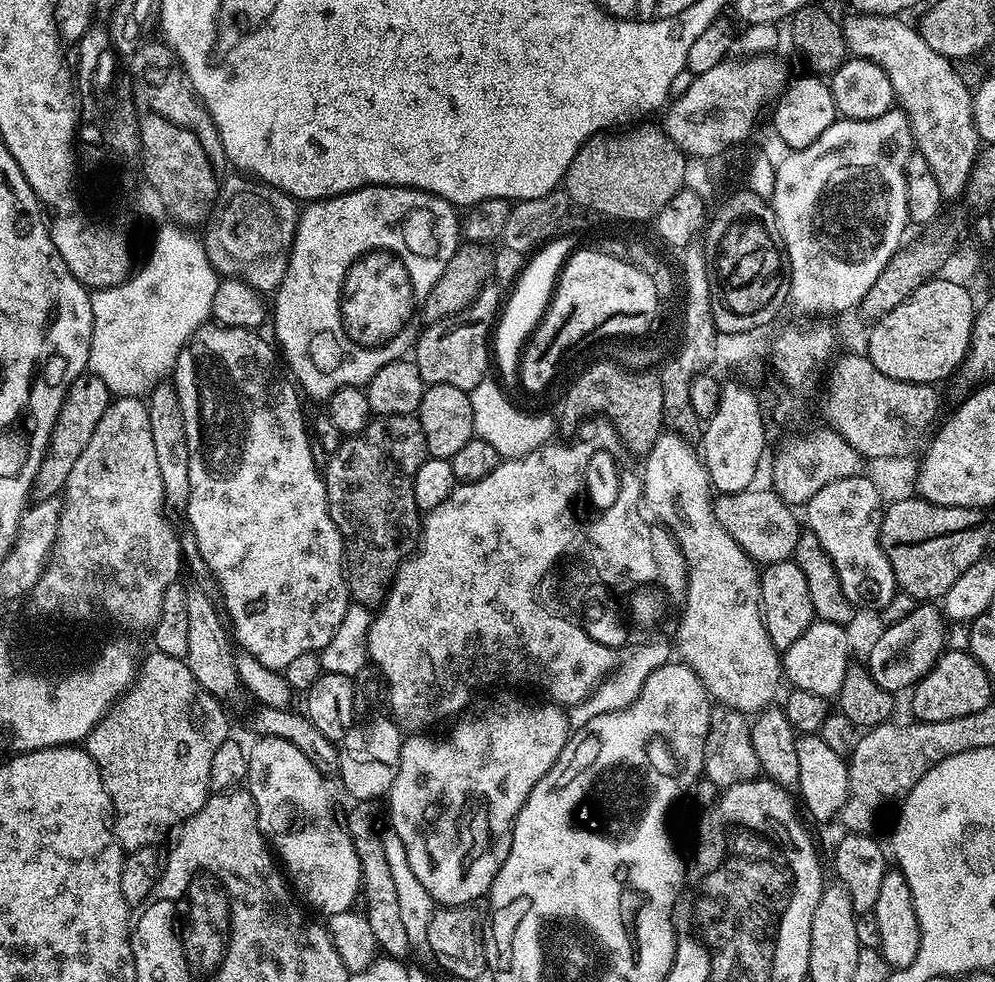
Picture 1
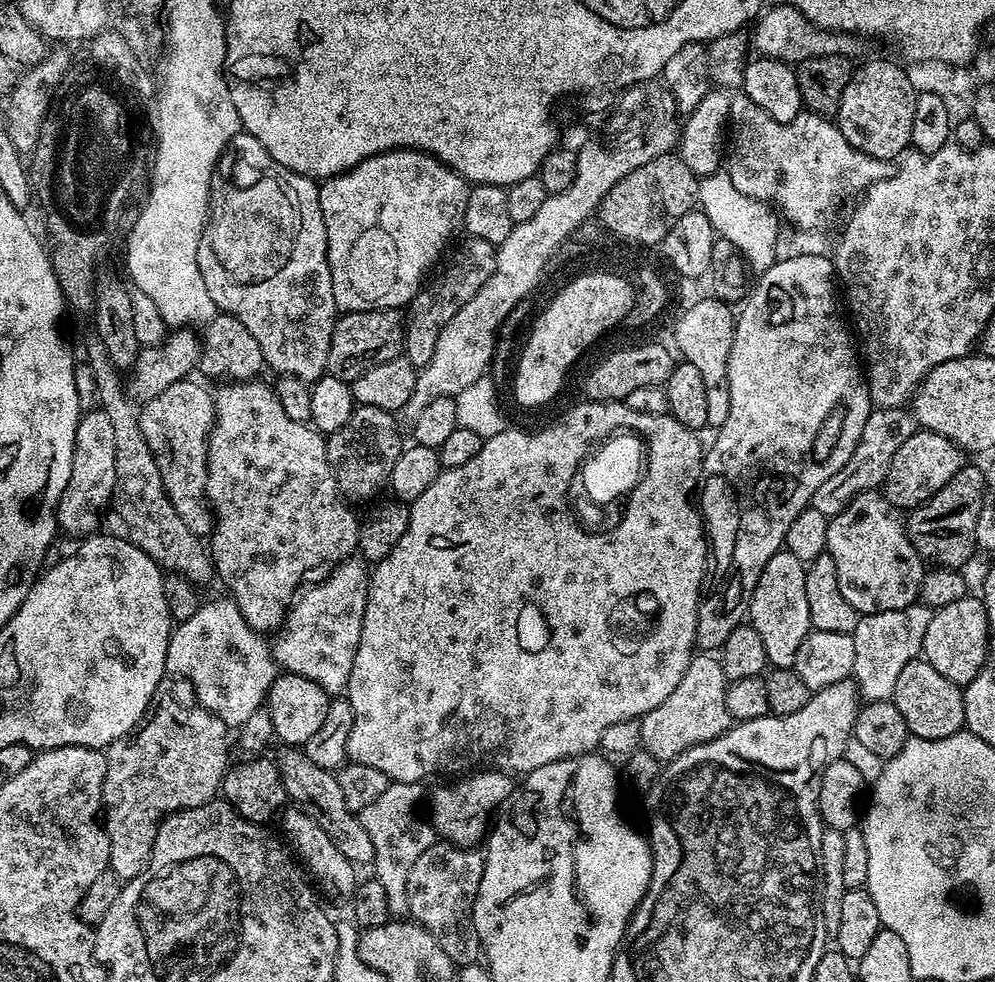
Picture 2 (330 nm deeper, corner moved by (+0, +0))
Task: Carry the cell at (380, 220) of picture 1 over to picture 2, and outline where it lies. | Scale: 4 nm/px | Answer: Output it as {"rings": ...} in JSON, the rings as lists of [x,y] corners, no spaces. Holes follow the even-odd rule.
{"rings":[[[411,150],[382,152],[378,156],[372,156],[369,160],[362,161],[358,167],[352,168],[349,172],[343,172],[341,176],[334,176],[323,181],[319,185],[320,205],[322,206],[324,225],[326,226],[326,234],[328,235],[328,269],[332,275],[334,302],[337,309],[341,313],[376,312],[380,308],[400,308],[404,306],[404,303],[407,305],[421,291],[420,279],[427,274],[428,267],[443,254],[444,247],[448,244],[448,239],[456,231],[458,233],[461,231],[464,223],[464,211],[466,210],[466,202],[468,201],[469,187],[469,181],[459,176],[453,168],[447,168],[435,156],[430,156],[427,152],[414,152]]]}

